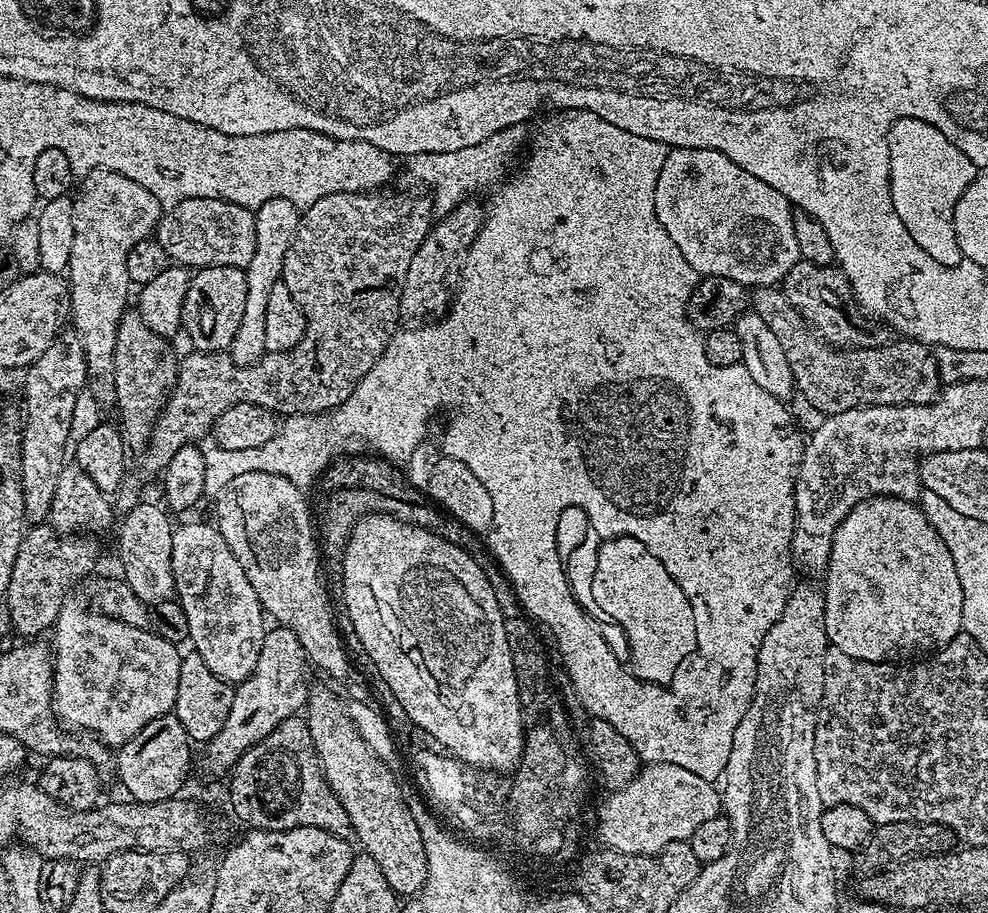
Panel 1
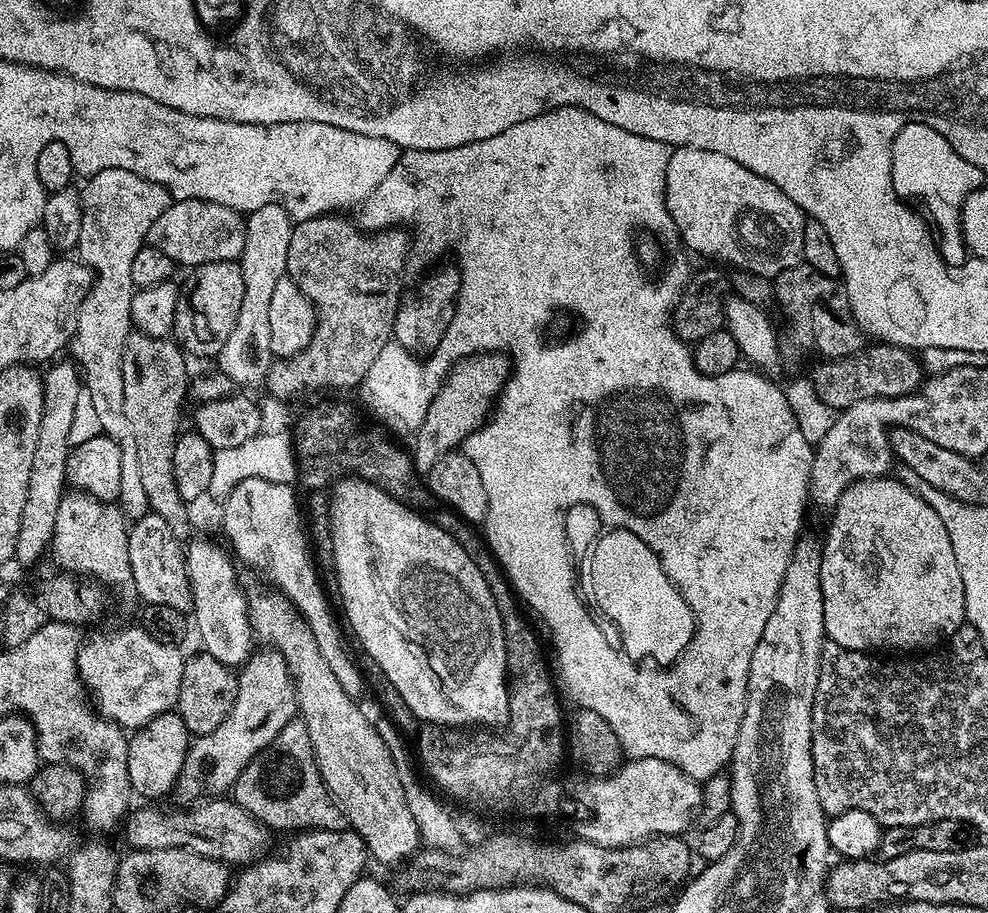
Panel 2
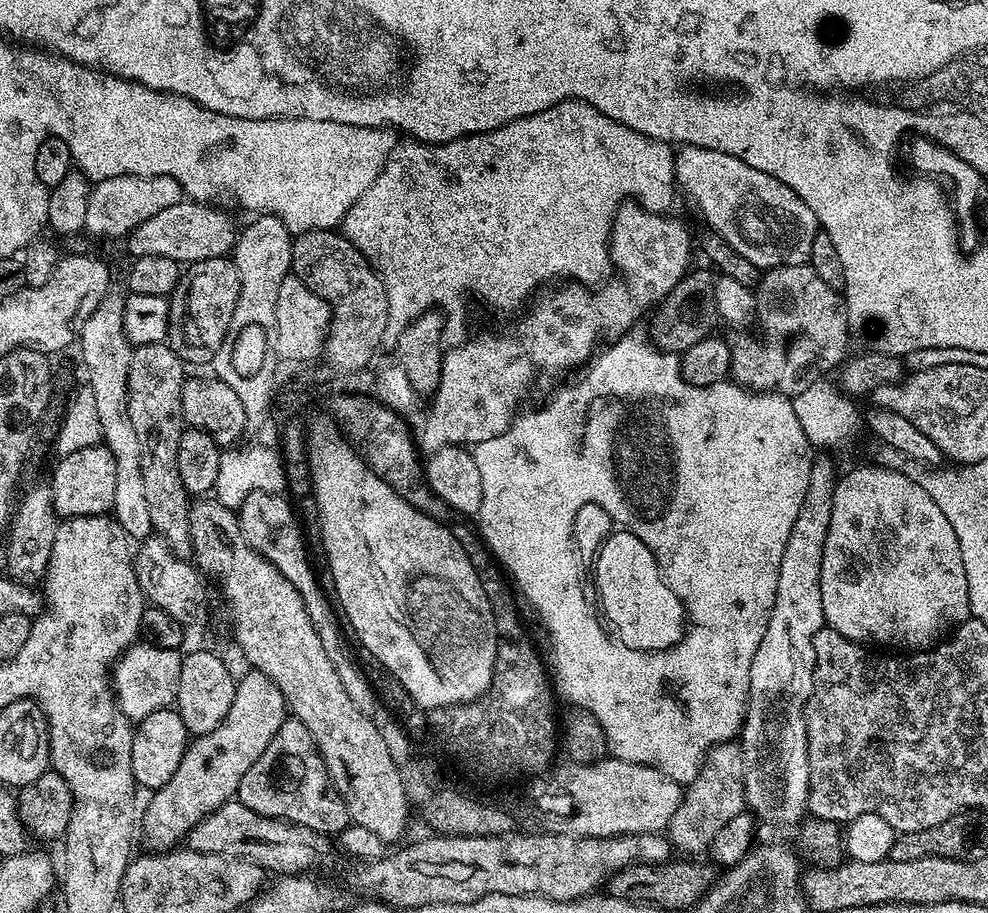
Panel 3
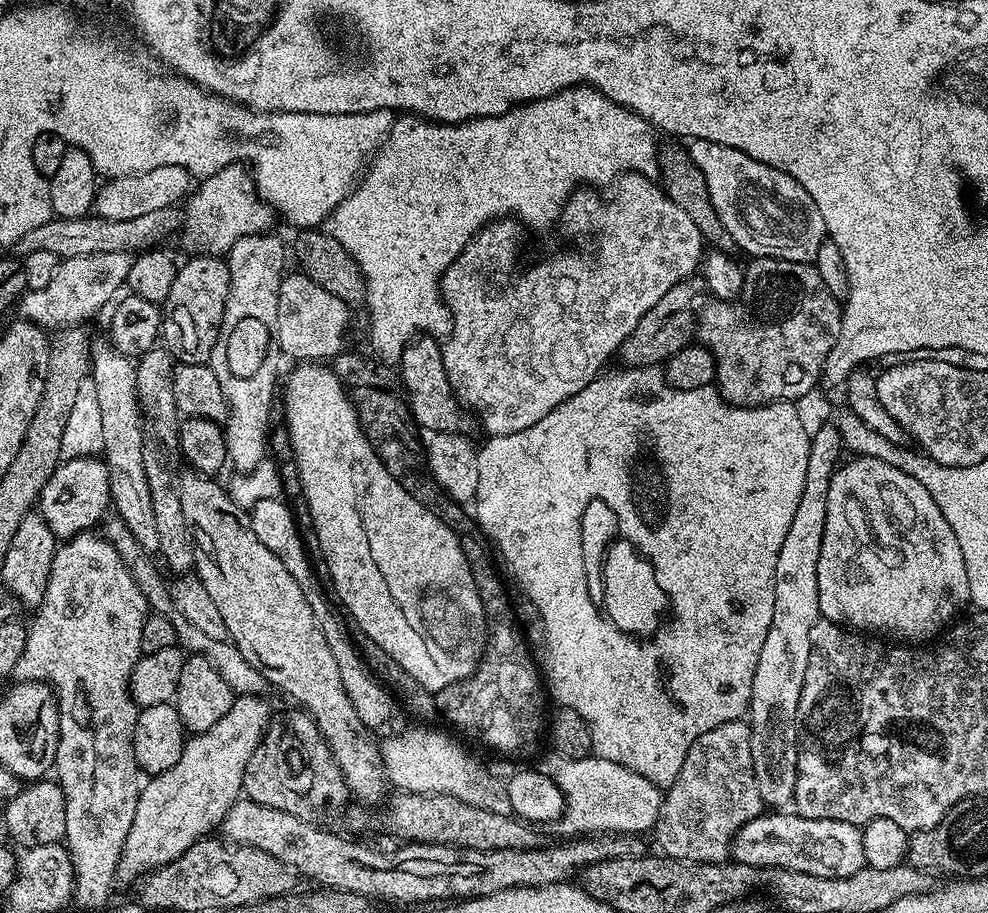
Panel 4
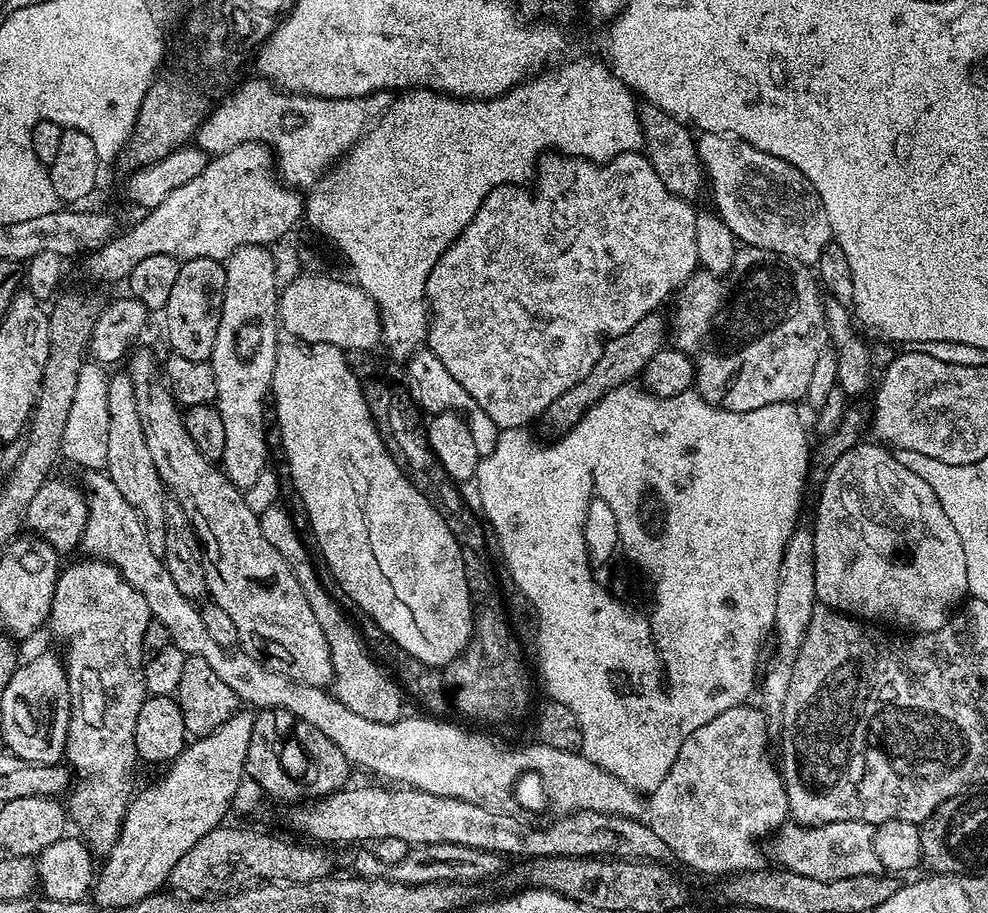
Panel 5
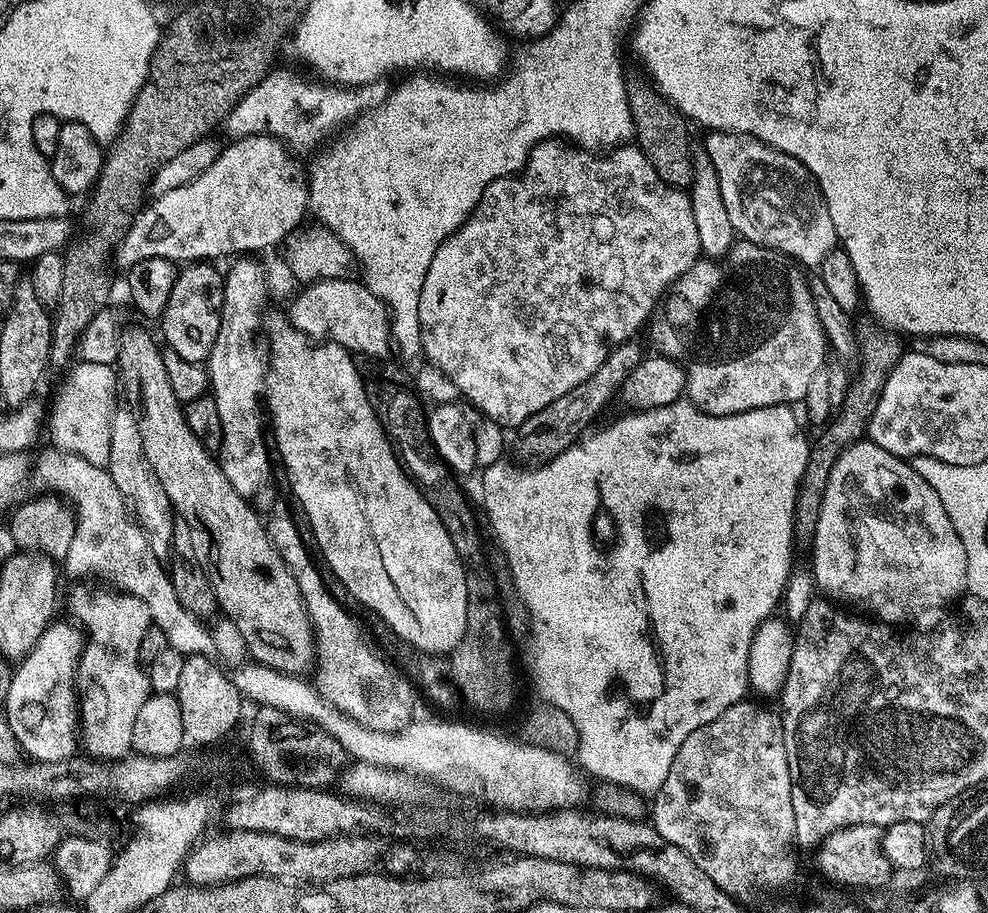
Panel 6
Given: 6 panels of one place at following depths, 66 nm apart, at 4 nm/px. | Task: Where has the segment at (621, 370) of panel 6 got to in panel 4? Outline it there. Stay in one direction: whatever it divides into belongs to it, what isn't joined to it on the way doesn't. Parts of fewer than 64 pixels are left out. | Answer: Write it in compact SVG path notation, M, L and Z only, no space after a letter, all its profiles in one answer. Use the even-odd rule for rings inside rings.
M700 274L687 276L685 280L666 290L666 294L662 294L662 298L658 298L658 302L654 302L654 306L650 306L646 314L642 314L642 322L638 322L638 326L634 326L632 333L622 342L619 359L624 359L625 361L621 361L630 368L660 366L674 354L689 347L696 334L698 305L705 296L706 285Z

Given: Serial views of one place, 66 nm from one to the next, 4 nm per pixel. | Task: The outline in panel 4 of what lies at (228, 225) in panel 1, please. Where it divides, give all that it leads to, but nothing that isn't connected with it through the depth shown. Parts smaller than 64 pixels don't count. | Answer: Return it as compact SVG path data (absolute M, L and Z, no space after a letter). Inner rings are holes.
M175 207L163 208L142 214L129 220L103 220L100 216L89 214L82 218L55 218L44 224L36 224L30 234L22 234L22 238L14 246L15 251L27 254L34 250L46 250L49 254L66 258L82 258L82 254L110 254L111 252L139 253L151 246L161 243L176 228L181 227L181 219Z

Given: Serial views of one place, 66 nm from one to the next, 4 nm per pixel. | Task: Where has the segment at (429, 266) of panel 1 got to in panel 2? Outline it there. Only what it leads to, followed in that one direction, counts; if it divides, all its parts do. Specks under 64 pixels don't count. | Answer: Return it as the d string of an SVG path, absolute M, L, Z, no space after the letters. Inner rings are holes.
M455 263L444 264L420 280L412 293L405 295L396 309L396 321L392 327L395 343L414 356L423 357L433 352L442 342L446 330L456 313L456 299L460 294L460 269Z

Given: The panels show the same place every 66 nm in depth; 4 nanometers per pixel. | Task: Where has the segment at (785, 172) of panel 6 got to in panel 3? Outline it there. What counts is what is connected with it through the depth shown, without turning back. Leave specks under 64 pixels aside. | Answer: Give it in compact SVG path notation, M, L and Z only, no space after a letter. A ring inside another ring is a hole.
M689 144L675 157L679 191L700 207L705 225L730 242L746 262L761 270L807 264L818 231L816 215L790 186L718 150Z

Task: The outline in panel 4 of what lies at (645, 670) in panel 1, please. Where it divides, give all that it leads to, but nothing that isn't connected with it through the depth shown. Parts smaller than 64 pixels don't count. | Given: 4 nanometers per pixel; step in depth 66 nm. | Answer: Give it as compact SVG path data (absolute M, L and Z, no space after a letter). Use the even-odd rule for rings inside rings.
M623 538L610 545L603 566L604 604L603 611L617 631L630 636L650 636L660 627L662 614L667 611L667 596L652 578L649 566L637 559L631 543Z

